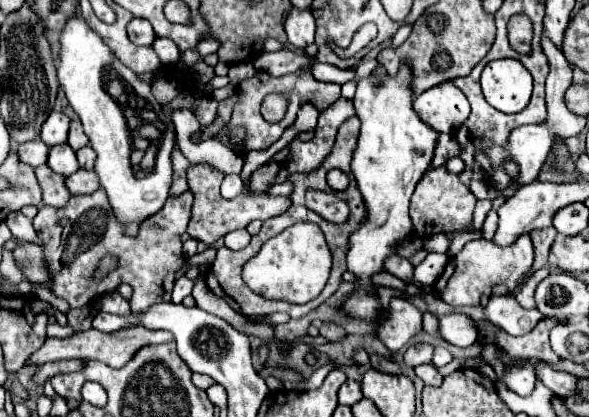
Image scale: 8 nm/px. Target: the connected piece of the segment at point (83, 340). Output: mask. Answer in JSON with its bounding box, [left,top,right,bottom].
[30,326,172,368]

